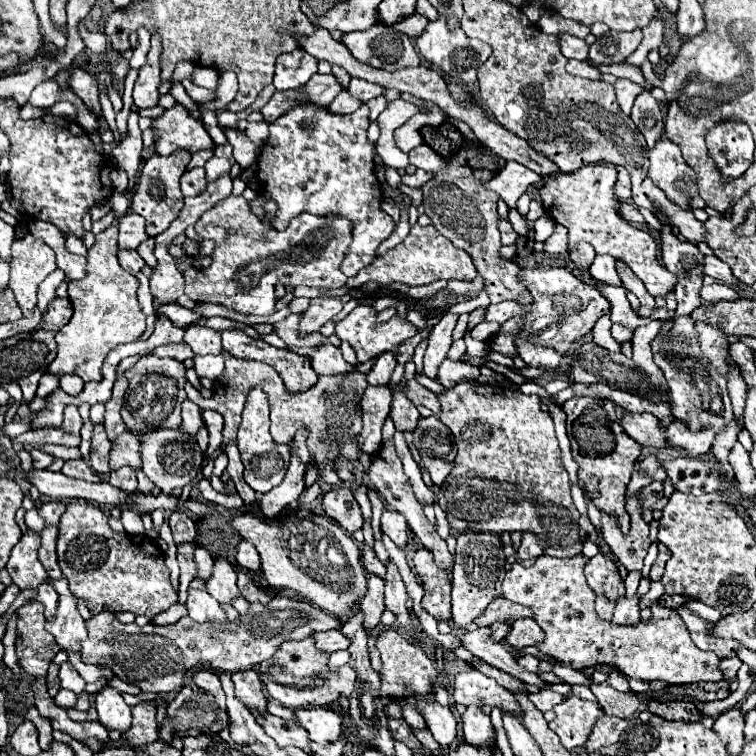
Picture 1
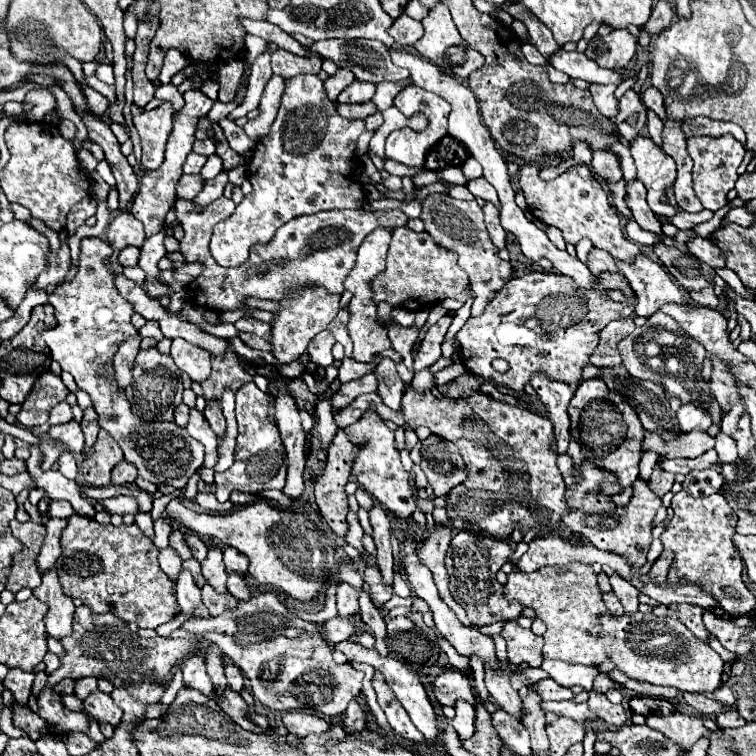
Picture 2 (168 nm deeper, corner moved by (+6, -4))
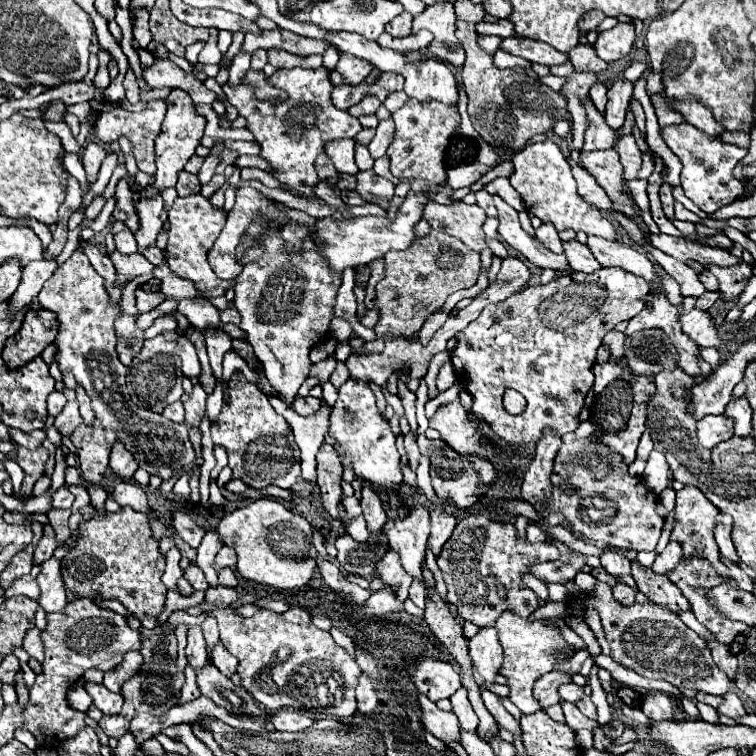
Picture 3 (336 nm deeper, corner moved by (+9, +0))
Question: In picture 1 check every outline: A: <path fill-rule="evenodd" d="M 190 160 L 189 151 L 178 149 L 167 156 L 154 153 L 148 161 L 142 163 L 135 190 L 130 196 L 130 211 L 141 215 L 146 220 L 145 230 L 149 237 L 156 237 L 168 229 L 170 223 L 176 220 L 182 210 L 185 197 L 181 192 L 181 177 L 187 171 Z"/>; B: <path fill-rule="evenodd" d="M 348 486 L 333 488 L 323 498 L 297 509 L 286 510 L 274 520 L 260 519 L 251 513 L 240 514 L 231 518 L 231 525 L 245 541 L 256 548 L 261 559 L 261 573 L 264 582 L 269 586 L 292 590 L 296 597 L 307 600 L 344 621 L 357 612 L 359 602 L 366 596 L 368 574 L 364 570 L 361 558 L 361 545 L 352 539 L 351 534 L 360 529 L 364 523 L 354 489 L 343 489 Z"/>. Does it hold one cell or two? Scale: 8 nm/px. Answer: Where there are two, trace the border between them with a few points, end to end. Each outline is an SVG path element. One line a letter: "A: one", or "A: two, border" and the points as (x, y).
A: one
B: two, border (323, 498), (323, 511), (350, 534)

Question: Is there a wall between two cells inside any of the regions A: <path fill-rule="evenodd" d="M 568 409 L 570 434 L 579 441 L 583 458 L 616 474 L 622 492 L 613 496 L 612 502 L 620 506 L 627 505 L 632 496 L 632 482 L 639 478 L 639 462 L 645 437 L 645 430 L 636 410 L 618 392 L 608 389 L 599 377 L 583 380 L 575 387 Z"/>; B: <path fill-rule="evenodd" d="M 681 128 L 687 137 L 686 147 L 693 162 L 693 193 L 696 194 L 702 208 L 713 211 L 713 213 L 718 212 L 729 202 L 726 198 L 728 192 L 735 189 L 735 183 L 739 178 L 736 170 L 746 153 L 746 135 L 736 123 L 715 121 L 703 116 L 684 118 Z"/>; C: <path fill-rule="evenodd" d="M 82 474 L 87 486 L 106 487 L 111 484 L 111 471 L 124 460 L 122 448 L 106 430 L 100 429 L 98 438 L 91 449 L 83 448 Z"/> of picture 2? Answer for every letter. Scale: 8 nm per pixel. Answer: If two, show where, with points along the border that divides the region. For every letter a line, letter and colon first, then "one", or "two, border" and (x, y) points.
A: one
B: two, border (687, 138), (694, 135), (716, 137), (729, 133), (744, 145)
C: one

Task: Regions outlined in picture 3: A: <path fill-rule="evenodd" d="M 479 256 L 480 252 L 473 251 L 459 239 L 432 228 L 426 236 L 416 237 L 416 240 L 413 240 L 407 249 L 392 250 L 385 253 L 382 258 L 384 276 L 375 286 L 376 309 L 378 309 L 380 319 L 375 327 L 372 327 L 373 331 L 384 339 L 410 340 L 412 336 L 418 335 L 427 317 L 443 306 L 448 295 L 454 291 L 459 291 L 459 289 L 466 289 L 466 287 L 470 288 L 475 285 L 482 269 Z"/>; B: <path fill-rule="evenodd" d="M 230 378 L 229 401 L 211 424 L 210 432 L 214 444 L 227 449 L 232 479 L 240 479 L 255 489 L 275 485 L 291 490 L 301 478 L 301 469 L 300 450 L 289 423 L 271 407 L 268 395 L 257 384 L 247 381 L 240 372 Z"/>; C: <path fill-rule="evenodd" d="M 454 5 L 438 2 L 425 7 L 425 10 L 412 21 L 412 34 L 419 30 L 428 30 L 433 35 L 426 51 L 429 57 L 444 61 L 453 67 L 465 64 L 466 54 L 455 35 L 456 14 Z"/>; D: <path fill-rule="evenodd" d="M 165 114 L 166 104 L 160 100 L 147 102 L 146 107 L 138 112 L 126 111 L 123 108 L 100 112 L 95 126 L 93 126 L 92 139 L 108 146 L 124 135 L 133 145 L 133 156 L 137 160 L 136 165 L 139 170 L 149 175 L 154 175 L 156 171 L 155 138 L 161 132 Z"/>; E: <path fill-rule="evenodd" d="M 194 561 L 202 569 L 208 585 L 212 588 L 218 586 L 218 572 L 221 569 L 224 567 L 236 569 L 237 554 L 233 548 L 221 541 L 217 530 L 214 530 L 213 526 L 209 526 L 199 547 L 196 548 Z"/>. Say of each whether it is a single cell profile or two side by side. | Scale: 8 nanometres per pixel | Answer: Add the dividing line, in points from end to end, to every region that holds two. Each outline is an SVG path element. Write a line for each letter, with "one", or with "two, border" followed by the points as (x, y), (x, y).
A: one
B: one
C: one
D: one
E: two, border (224, 544), (218, 550), (212, 562), (212, 566), (217, 572)

